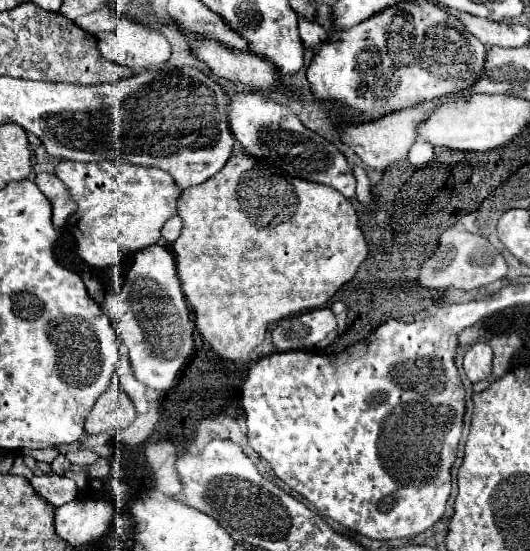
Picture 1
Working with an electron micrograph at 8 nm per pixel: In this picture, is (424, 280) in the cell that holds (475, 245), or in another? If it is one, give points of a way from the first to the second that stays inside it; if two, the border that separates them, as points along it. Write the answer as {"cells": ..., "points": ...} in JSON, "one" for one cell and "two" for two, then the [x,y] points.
{"cells":"one","points":[[459,264]]}

